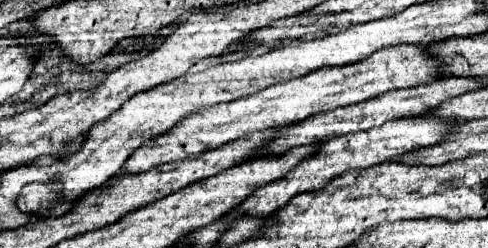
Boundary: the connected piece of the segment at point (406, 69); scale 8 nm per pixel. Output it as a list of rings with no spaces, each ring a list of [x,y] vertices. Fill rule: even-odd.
[[[419,45],[387,47],[383,51],[377,51],[363,63],[355,63],[347,67],[323,67],[323,71],[315,71],[311,75],[305,75],[303,79],[277,83],[275,87],[267,87],[259,93],[253,93],[253,95],[247,95],[229,103],[219,103],[217,107],[197,109],[195,113],[181,119],[175,127],[171,127],[171,131],[143,143],[143,147],[139,147],[139,151],[135,151],[127,159],[119,175],[145,173],[163,163],[197,157],[229,141],[241,139],[253,131],[299,123],[307,119],[309,115],[331,111],[337,107],[355,105],[355,103],[361,103],[365,99],[371,99],[375,95],[381,95],[393,89],[405,89],[405,87],[415,87],[421,83],[431,83],[437,79],[437,69],[439,69],[439,61],[435,57],[427,57],[425,49]]]

